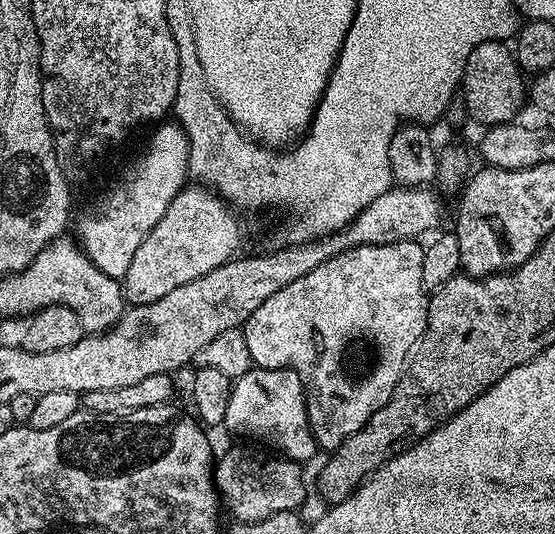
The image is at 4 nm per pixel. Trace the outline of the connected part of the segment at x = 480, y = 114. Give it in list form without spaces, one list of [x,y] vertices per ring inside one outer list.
[[[484,42],[470,52],[466,61],[462,82],[462,92],[468,116],[474,122],[481,121],[481,126],[507,125],[515,122],[516,117],[526,105],[526,80],[520,65],[516,61],[515,52],[505,42]]]

